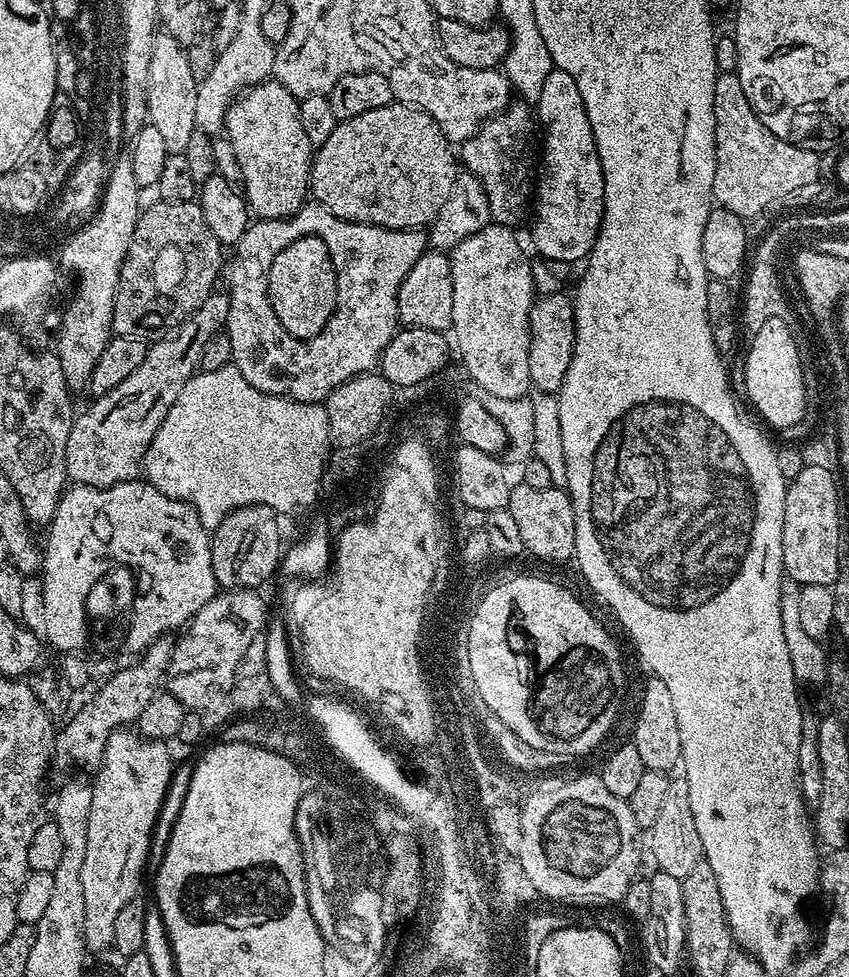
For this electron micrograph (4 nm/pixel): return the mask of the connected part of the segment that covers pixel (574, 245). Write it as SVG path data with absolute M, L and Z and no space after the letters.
M554 67L546 77L546 82L542 85L541 96L534 105L535 115L538 117L539 127L542 129L542 144L544 140L544 161L538 164L538 179L534 184L534 216L536 212L536 221L532 224L532 240L536 243L536 248L541 252L539 254L545 261L561 260L562 263L568 264L571 260L583 261L588 253L592 251L596 235L600 229L600 223L604 217L604 179L602 178L602 162L598 158L598 150L594 142L594 134L590 130L590 118L586 118L586 106L582 106L582 93L579 92L578 86L574 83L574 78L566 74L566 70Z

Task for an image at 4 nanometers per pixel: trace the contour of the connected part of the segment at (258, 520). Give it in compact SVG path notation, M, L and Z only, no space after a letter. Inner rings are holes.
M251 504L234 510L211 533L212 569L217 585L224 590L259 589L277 575L282 559L280 548L281 517L265 504Z

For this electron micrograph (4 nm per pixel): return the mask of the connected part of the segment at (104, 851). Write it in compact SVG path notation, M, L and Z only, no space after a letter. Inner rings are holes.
M132 730L110 734L92 784L92 805L88 819L86 859L82 861L82 906L84 907L84 947L89 953L109 951L114 938L114 918L126 902L137 899L140 875L148 860L148 843L156 815L164 804L168 783L172 780L172 756L162 740L149 740Z

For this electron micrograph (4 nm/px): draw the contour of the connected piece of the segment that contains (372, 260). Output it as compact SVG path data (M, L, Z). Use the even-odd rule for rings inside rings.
M306 202L292 216L281 220L266 220L259 225L257 236L244 235L235 249L236 257L226 268L228 288L226 295L230 302L226 331L230 338L232 363L254 386L271 396L286 396L289 400L301 400L303 404L327 401L328 396L338 386L353 380L364 372L371 372L380 363L380 355L388 343L396 337L398 331L398 290L414 262L429 251L430 236L424 228L379 228L373 224L359 224L338 218L326 206L315 202ZM303 236L317 236L326 244L333 259L334 274L337 275L336 308L325 328L309 340L292 337L278 322L274 310L268 304L267 272L274 256L286 246Z

